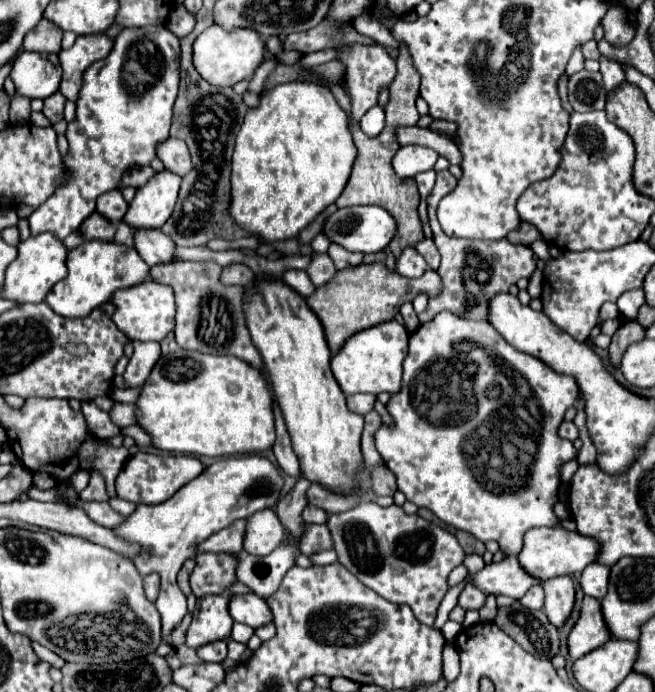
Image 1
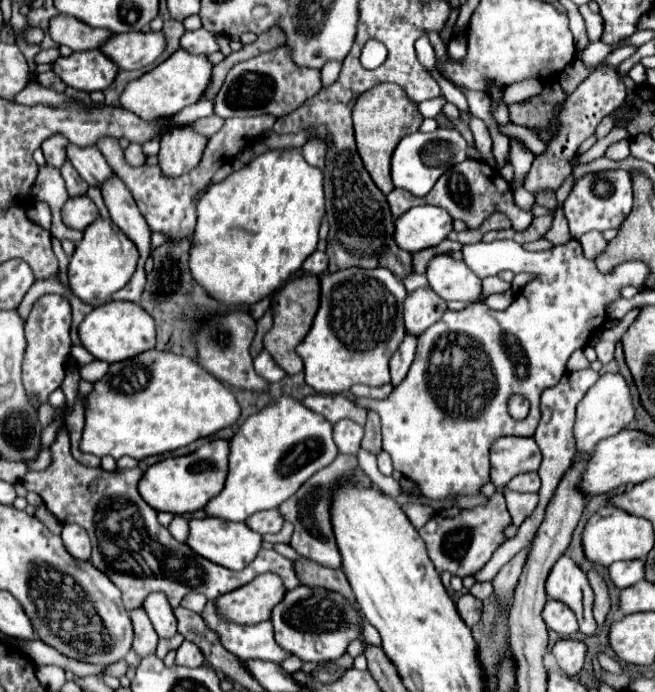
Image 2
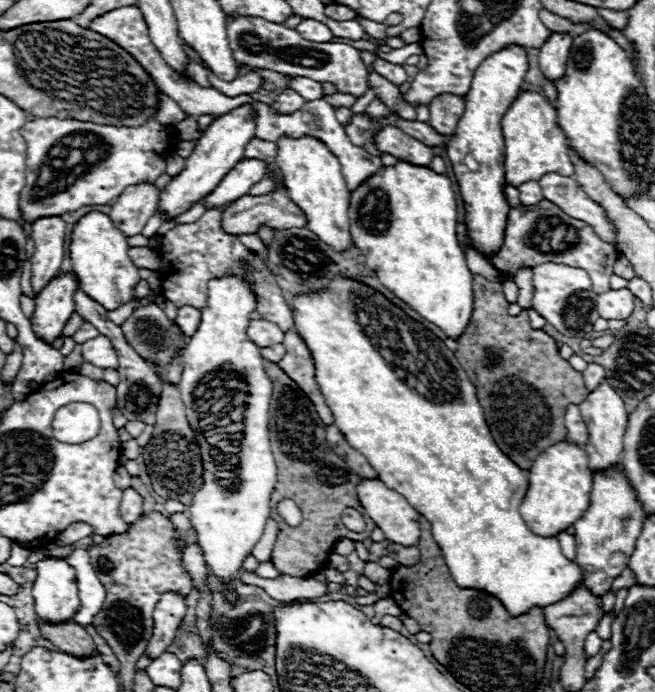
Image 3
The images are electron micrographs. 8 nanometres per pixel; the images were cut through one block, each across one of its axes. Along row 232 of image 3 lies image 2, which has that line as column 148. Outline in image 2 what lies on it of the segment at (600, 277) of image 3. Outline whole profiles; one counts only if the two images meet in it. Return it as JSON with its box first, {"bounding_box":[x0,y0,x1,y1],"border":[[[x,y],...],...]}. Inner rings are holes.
{"bounding_box":[22,428,300,612],"border":[[[66,428],[60,430],[56,442],[50,448],[54,456],[50,468],[44,472],[26,472],[22,486],[28,492],[36,492],[44,500],[46,508],[62,524],[74,522],[88,532],[92,542],[90,562],[120,588],[122,602],[128,612],[140,608],[146,596],[152,592],[166,594],[172,608],[176,608],[188,592],[200,592],[208,600],[216,600],[218,596],[248,584],[264,572],[276,572],[284,580],[286,590],[292,590],[300,584],[292,562],[274,550],[260,550],[242,572],[228,572],[210,560],[202,560],[202,556],[196,556],[186,544],[172,540],[168,530],[156,520],[156,510],[142,500],[138,494],[138,480],[142,478],[140,468],[106,472],[102,468],[82,466],[70,454]],[[98,478],[106,480],[106,492],[92,492],[92,484]]]}

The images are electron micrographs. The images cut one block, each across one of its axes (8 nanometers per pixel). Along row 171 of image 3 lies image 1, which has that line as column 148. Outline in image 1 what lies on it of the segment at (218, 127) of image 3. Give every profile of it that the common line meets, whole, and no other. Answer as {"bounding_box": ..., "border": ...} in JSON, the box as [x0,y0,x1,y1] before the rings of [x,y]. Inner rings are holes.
{"bounding_box":[124,170,180,230],"border":[[[164,170],[158,172],[146,186],[138,188],[134,200],[124,214],[124,222],[132,230],[158,230],[168,220],[174,210],[178,190],[180,190],[180,176]]]}

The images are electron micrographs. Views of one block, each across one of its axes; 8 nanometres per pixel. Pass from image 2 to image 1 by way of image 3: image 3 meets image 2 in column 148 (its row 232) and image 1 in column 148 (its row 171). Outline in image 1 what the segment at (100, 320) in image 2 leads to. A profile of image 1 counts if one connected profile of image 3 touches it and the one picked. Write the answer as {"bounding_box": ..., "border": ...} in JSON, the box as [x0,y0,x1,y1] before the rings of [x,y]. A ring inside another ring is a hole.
{"bounding_box":[112,280,176,340],"border":[[[146,280],[142,284],[116,290],[112,296],[112,302],[116,304],[114,322],[120,326],[124,334],[128,334],[132,340],[162,340],[168,332],[174,330],[174,316],[176,316],[176,304],[174,304],[174,292],[170,286],[164,286],[154,280]]]}

